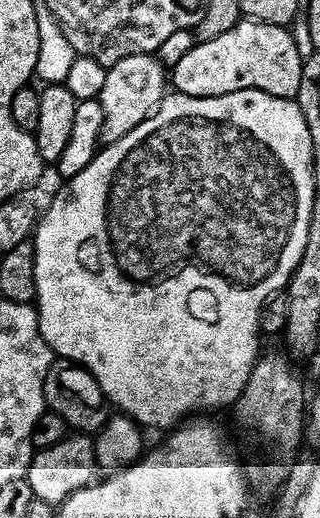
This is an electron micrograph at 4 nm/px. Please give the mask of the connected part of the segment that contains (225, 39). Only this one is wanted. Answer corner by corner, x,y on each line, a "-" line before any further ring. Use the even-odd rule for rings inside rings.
243,20
232,28
228,28
224,36
216,36
207,42
195,41
188,56
180,56
178,63
172,67
172,86
179,94
197,98
231,94
237,90
263,90
265,94
271,94
277,98
294,98
300,88
303,61
296,48
293,33
287,27

